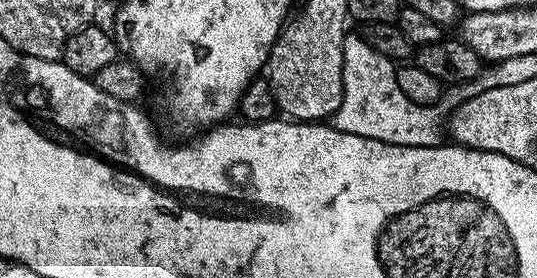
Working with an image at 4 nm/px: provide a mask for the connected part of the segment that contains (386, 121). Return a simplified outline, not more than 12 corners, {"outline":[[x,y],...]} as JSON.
{"outline":[[345,36],[346,135],[402,147],[441,144],[436,105],[402,91],[397,62]]}

